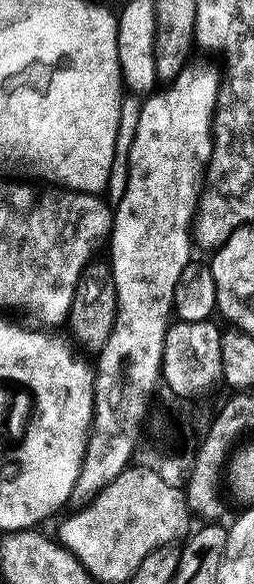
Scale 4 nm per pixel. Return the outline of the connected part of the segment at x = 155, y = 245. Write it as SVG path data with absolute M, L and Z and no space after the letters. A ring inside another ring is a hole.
M186 68L184 72L174 82L168 83L164 87L165 90L154 92L144 99L145 102L141 106L141 111L137 114L137 127L133 130L133 143L129 146L129 179L125 182L125 191L121 194L121 199L117 202L117 210L111 214L111 233L107 239L107 251L113 257L111 261L111 269L113 271L113 280L117 283L117 302L125 302L125 306L137 306L137 310L133 310L133 314L137 314L137 318L163 318L167 322L170 321L173 314L173 297L175 296L175 284L179 280L179 272L183 272L183 268L191 260L189 254L189 246L191 247L191 234L188 228L191 219L195 214L195 207L199 202L199 186L202 170L206 165L211 149L211 121L213 119L213 111L216 109L216 103L211 101L211 92L209 88L205 88L205 75L208 69Z

